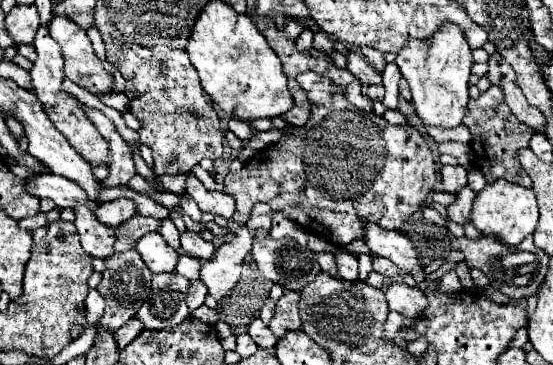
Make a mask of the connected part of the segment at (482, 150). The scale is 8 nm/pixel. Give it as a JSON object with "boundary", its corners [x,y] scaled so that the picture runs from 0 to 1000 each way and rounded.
{"boundary":[[[890,236],[879,252],[872,252],[864,268],[850,268],[846,307],[843,307],[835,340],[854,367],[854,389],[857,389],[854,405],[864,422],[864,460],[879,482],[882,504],[890,504],[901,488],[911,488],[911,493],[922,493],[922,499],[940,504],[948,515],[962,510],[958,482],[944,482],[944,460],[940,460],[940,444],[937,444],[933,422],[937,422],[940,405],[955,400],[955,384],[962,378],[966,356],[948,345],[948,340],[940,340],[933,329],[933,318],[922,312],[919,285],[911,279],[904,236]]]}

